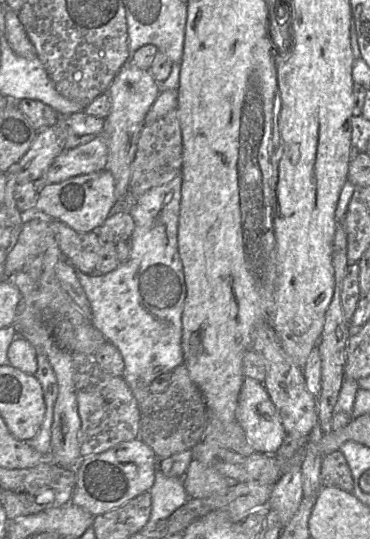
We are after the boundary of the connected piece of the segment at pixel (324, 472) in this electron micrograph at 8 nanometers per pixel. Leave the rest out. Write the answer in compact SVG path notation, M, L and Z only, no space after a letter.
M339 450L323 457L320 479L322 487L336 487L348 493L353 492L351 470L343 453Z

